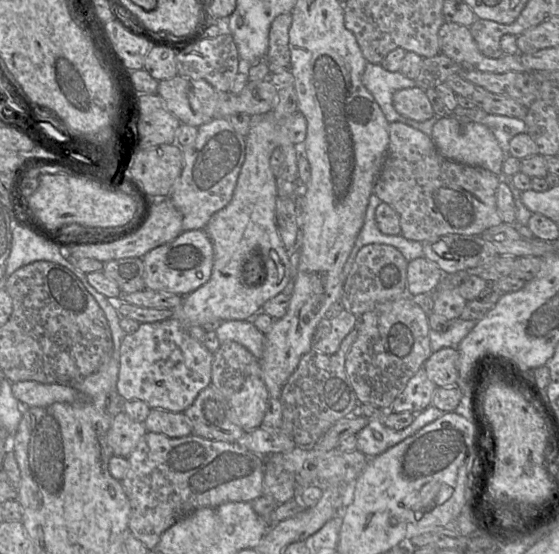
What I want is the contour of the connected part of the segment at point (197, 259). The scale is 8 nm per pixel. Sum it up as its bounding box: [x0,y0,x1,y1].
[142,229,213,296]

